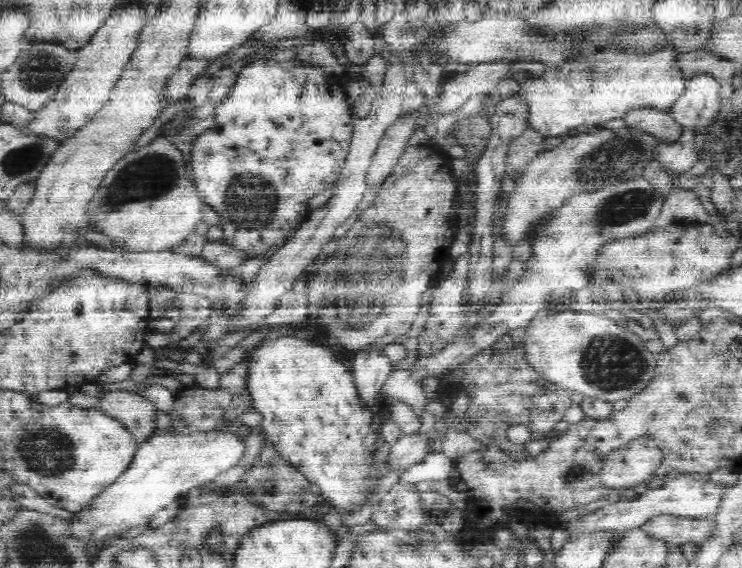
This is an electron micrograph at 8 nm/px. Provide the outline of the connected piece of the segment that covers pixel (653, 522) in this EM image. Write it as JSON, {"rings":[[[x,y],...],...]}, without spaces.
{"rings":[[[664,513],[648,517],[639,529],[653,539],[682,545],[690,541],[703,541],[713,524],[711,518],[693,519]]]}

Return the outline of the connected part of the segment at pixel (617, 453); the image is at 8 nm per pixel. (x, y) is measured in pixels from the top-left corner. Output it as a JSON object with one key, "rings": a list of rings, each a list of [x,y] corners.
{"rings":[[[641,436],[604,455],[597,477],[610,490],[632,488],[651,479],[662,460],[663,452],[657,442]]]}

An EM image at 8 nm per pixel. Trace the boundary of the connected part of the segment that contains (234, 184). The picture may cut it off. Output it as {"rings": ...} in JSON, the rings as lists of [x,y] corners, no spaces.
{"rings":[[[254,61],[245,66],[239,74],[237,80],[230,90],[228,98],[215,108],[215,124],[212,129],[207,130],[193,143],[191,152],[190,179],[198,197],[204,205],[210,206],[210,210],[216,212],[219,227],[222,229],[223,241],[234,249],[234,252],[243,254],[246,258],[256,257],[259,254],[266,254],[270,250],[280,248],[289,238],[300,228],[300,225],[308,218],[310,210],[308,200],[316,194],[322,194],[326,190],[331,190],[335,182],[339,179],[340,169],[347,157],[353,127],[351,118],[354,116],[349,101],[342,89],[339,79],[329,78],[323,72],[315,68],[308,68],[303,64],[296,64],[292,61]]]}

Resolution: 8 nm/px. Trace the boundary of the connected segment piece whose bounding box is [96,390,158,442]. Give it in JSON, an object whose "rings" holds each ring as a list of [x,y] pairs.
{"rings":[[[112,390],[105,394],[100,391],[99,395],[96,408],[118,419],[137,442],[146,440],[158,430],[154,421],[156,408],[152,402],[124,390]]]}

